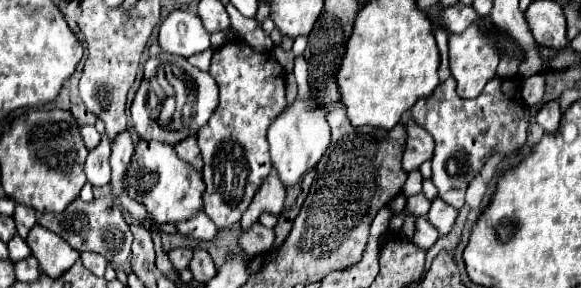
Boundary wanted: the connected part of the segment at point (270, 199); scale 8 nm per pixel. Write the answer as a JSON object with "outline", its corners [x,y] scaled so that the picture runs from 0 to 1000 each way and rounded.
{"outline":[[[466,583],[466,604],[453,625],[453,646],[442,660],[432,715],[425,722],[425,736],[415,757],[415,792],[422,799],[425,785],[432,785],[439,764],[446,764],[446,743],[453,729],[466,736],[466,743],[480,743],[487,729],[487,694],[491,694],[491,660],[487,639],[480,632],[480,604],[473,604],[473,583]]]}

